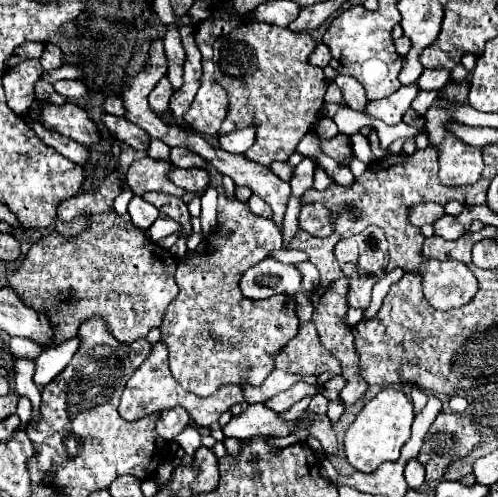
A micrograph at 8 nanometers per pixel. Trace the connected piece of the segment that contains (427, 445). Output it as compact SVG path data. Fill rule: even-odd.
M440 413L434 423L432 429L428 431L428 435L424 437L424 445L418 453L418 461L424 465L426 469L426 481L440 481L444 477L444 473L448 471L448 465L456 459L466 457L474 447L478 447L482 443L482 433L478 431L478 427L464 415L446 415Z

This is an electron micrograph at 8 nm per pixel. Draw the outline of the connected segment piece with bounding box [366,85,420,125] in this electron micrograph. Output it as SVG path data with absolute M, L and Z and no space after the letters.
M410 85L410 87L400 87L400 91L396 91L394 95L382 99L382 101L370 101L366 107L366 113L384 121L386 125L396 125L402 121L402 115L408 111L410 103L414 101L414 97L418 95L418 85Z

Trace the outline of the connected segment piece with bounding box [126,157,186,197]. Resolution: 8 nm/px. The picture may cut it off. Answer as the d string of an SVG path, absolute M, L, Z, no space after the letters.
M150 157L138 159L130 165L126 185L134 195L142 195L144 191L162 191L174 197L182 197L186 193L166 177L166 163L154 161Z

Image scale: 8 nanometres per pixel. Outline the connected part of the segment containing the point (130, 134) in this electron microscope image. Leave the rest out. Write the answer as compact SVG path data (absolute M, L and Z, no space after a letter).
M104 115L102 117L102 123L112 131L116 133L116 137L130 145L130 147L136 147L138 151L146 151L150 147L150 135L144 133L140 127L136 127L134 123L130 123L128 119L124 117L114 117L114 115Z

